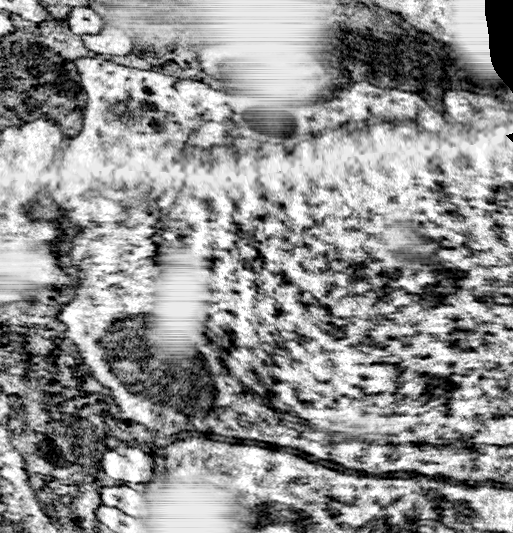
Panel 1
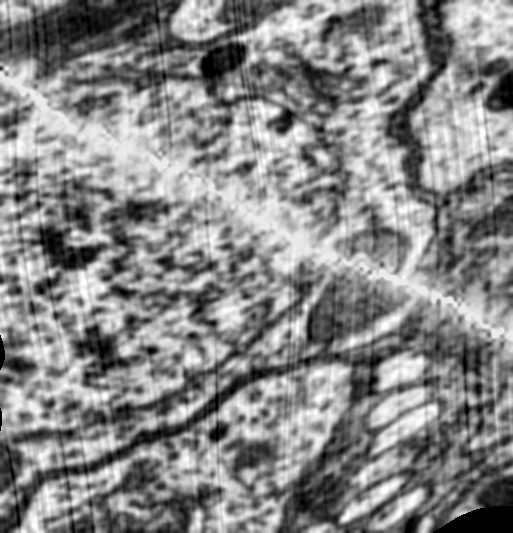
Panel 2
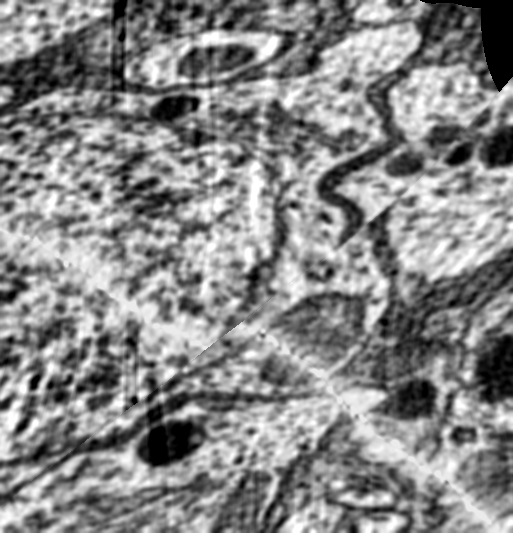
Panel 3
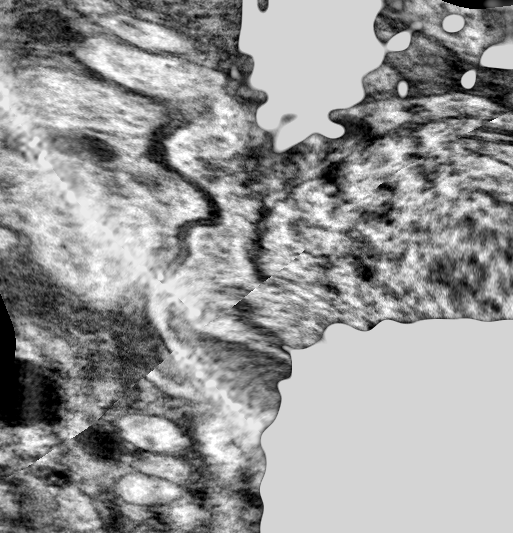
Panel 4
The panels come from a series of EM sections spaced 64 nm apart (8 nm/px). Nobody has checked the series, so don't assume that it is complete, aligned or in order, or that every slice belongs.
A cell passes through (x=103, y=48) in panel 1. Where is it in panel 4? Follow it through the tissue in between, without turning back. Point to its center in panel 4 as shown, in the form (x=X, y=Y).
(x=146, y=35)

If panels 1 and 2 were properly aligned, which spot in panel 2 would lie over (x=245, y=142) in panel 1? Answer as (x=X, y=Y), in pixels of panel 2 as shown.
(x=248, y=74)

